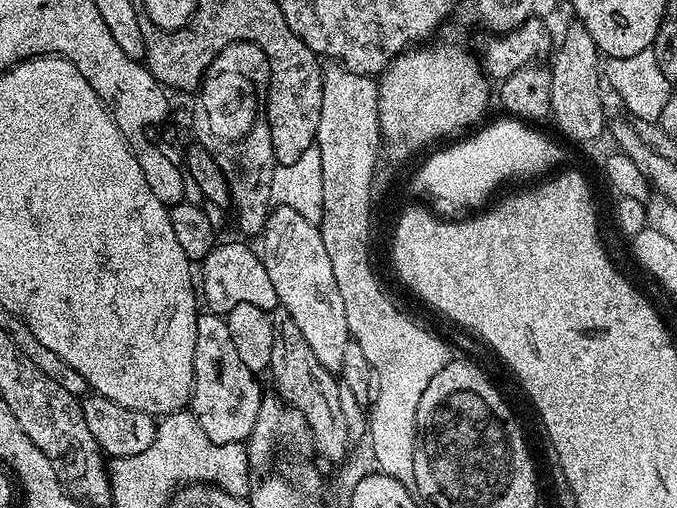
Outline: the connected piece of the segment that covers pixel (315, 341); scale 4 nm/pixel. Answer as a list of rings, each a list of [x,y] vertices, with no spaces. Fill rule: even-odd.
[[[276,206],[268,213],[262,240],[262,259],[279,307],[294,318],[294,326],[302,330],[302,338],[310,342],[310,350],[314,350],[318,362],[333,374],[339,373],[344,351],[350,342],[346,306],[342,306],[342,294],[338,294],[338,282],[334,282],[330,254],[326,254],[326,242],[322,242],[319,227],[302,218],[298,210],[290,210],[290,206]]]

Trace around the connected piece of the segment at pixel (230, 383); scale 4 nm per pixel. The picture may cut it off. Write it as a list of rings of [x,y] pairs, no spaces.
[[[204,310],[196,317],[196,341],[194,342],[194,378],[190,411],[198,426],[219,444],[244,444],[258,422],[262,389],[257,377],[238,358],[234,342],[230,338],[230,326],[223,315]]]

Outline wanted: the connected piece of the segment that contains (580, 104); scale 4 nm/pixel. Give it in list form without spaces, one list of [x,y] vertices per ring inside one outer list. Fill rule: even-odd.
[[[576,22],[573,23],[573,28],[569,30],[568,33],[565,34],[564,37],[559,37],[558,43],[555,45],[554,51],[551,53],[550,61],[552,60],[552,64],[550,63],[550,71],[552,74],[552,85],[550,86],[550,102],[552,103],[552,110],[550,113],[551,119],[556,119],[556,124],[560,127],[560,132],[564,136],[569,136],[572,140],[577,140],[578,143],[584,144],[587,140],[596,140],[600,135],[605,135],[606,132],[606,120],[604,124],[604,100],[600,97],[600,84],[602,88],[602,53],[599,48],[596,47],[596,43],[594,42],[594,38],[590,38],[590,34],[587,30],[584,29],[584,25]]]

